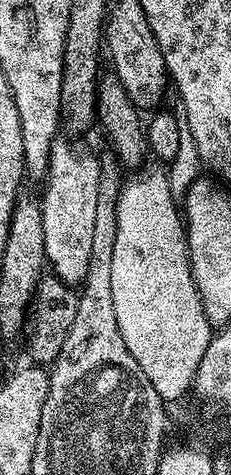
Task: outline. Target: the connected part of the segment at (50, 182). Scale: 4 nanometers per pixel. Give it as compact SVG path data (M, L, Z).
M59 138L52 146L40 203L44 222L44 250L53 275L71 286L81 285L92 259L92 233L96 223L96 194L100 190L102 166L99 157Z

